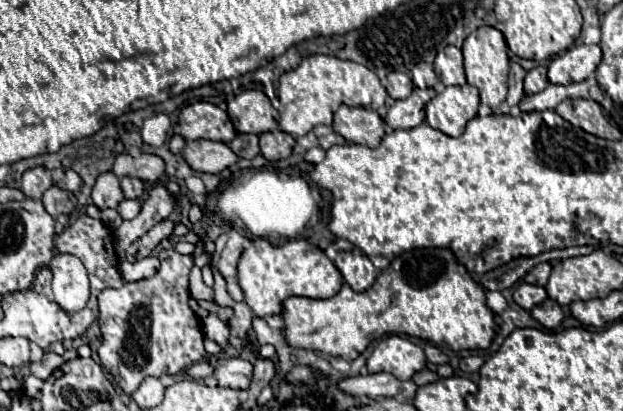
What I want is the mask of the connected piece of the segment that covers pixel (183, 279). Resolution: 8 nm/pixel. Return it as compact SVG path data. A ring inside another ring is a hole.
M164 249L160 251L160 263L162 267L154 277L124 283L120 289L106 289L98 295L98 325L102 329L98 355L128 395L132 395L148 375L178 375L184 367L206 357L200 319L188 305L188 273L194 259L174 249Z

